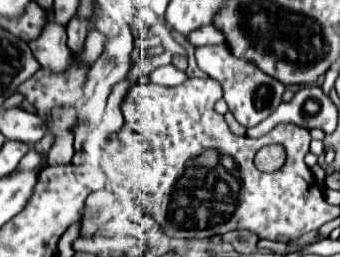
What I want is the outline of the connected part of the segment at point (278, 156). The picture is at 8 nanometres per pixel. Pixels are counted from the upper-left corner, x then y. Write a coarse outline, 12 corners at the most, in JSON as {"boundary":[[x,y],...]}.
{"boundary":[[281,145],[263,147],[255,155],[259,171],[281,169],[287,155]]}

